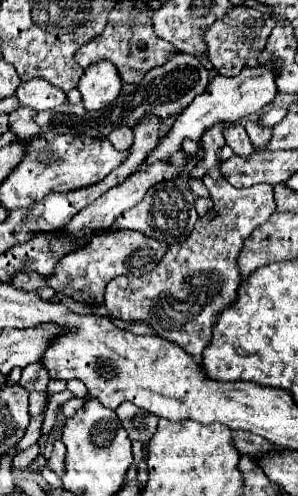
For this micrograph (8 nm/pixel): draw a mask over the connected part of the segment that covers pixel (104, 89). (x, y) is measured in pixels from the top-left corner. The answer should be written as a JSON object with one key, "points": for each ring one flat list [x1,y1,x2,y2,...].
{"points":[[103,60,93,64,81,76,77,90,81,92,81,102,85,110,101,110,107,108,121,92,121,78,117,76,117,68]]}

